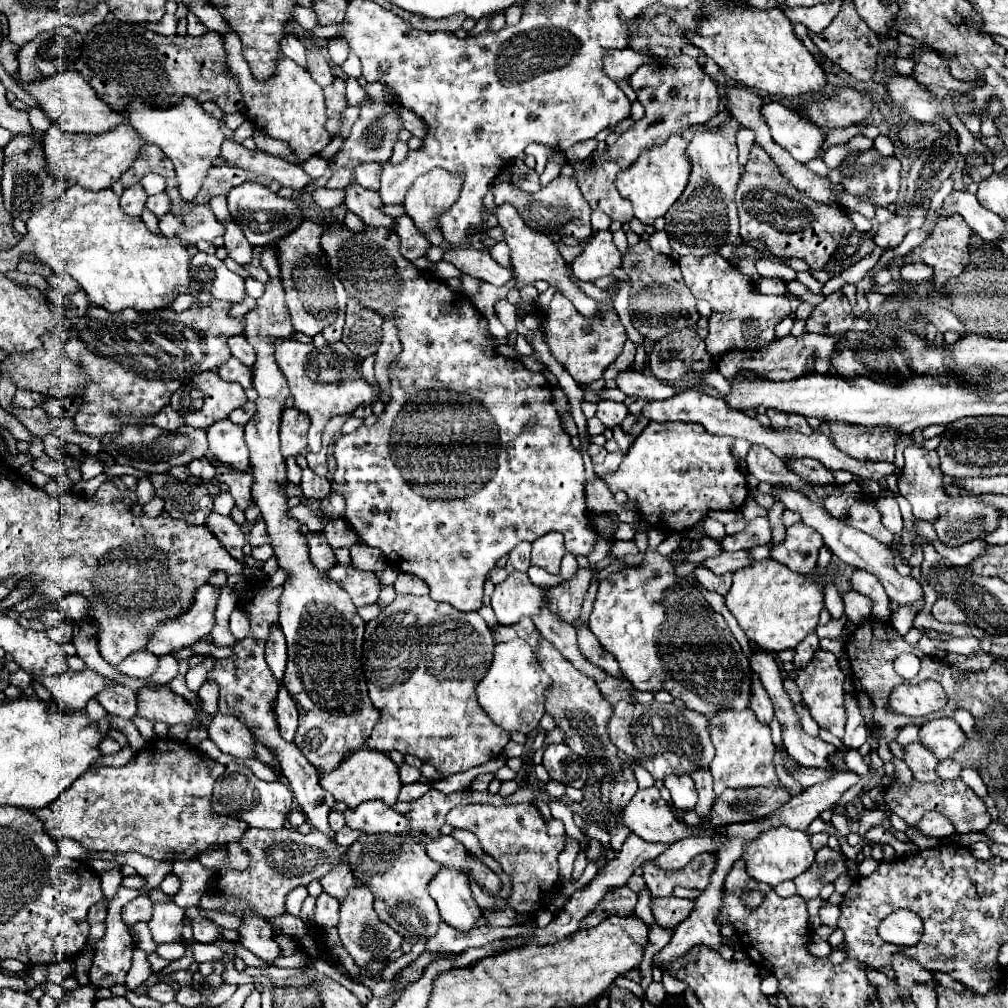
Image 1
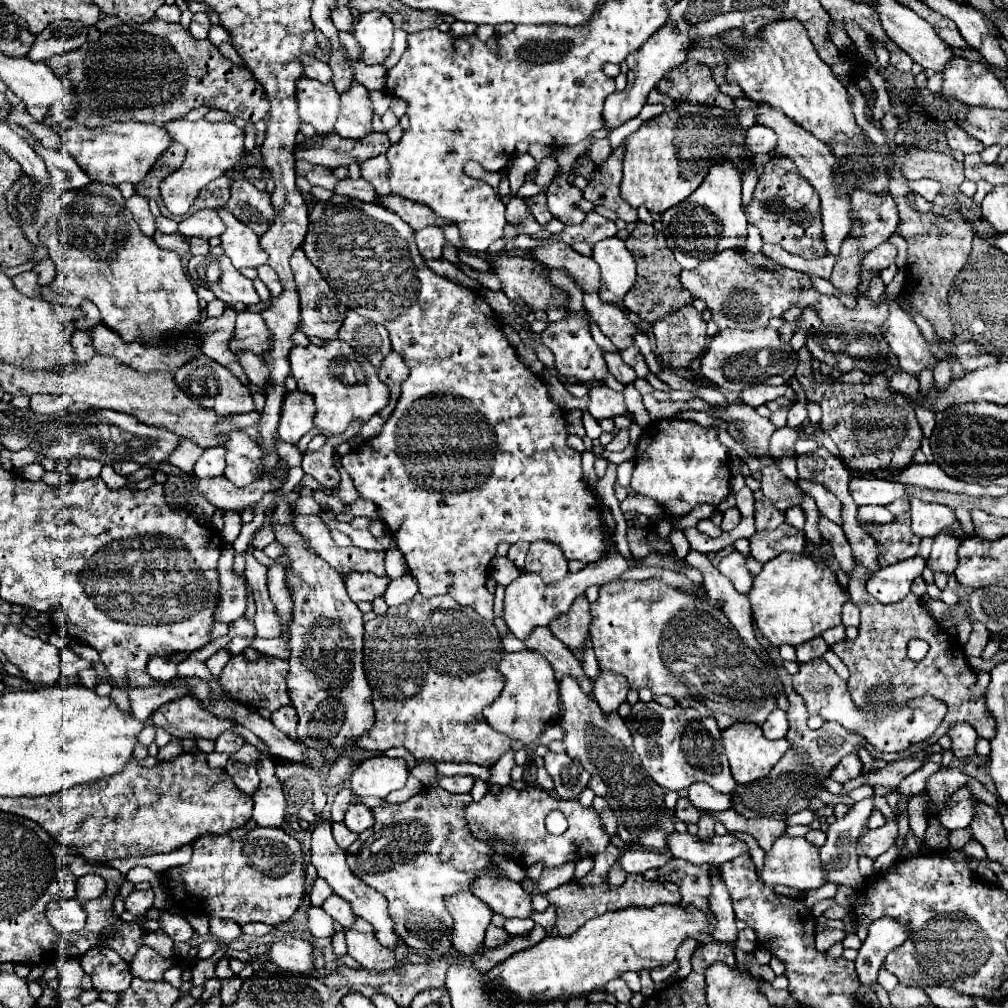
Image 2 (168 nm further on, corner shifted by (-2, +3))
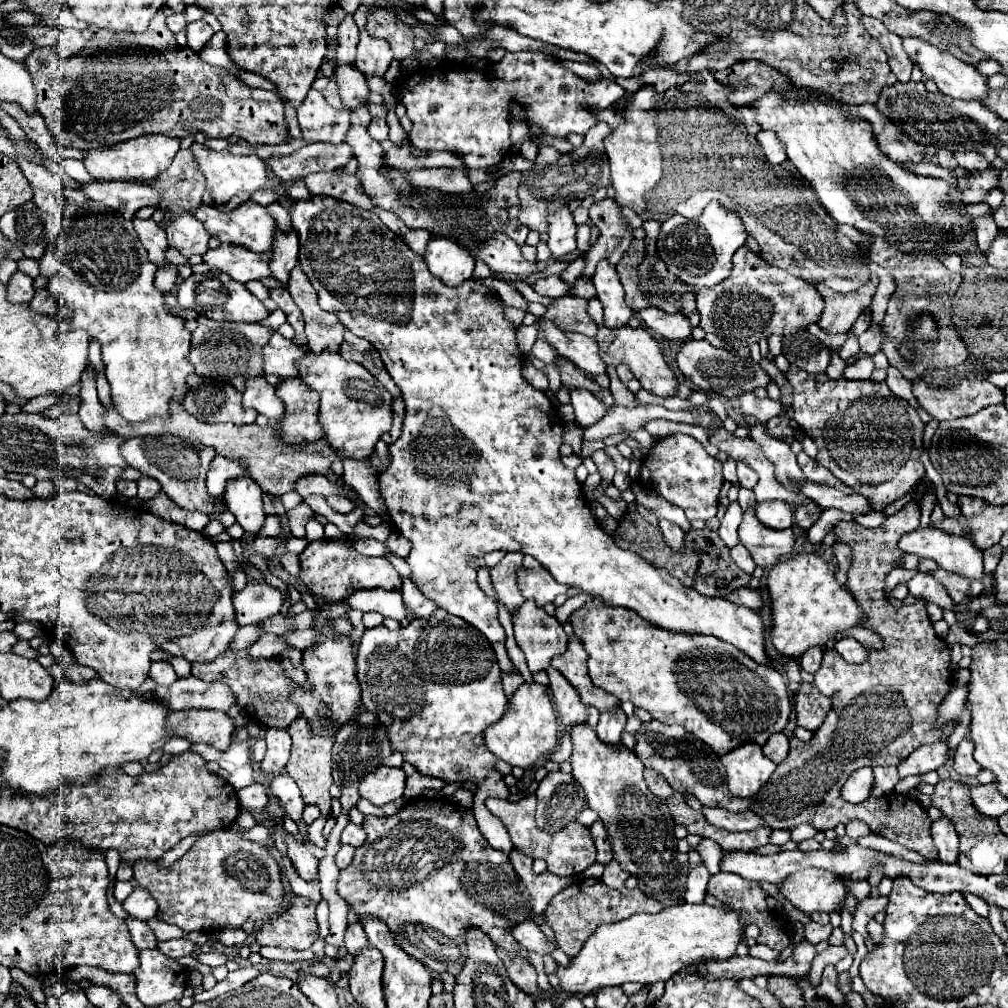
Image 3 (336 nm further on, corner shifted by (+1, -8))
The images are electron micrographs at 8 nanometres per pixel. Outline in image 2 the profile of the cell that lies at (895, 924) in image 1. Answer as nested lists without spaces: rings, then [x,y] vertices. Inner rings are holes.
[[[892,917],[876,919],[870,929],[868,937],[862,943],[856,959],[856,973],[862,983],[872,987],[876,983],[876,973],[884,961],[884,957],[902,945],[908,939],[908,931]]]

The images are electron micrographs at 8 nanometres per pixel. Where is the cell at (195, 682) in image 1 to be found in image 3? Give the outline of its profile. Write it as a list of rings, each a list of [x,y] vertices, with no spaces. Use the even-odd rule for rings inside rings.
[[[261,634],[259,640],[255,640],[249,648],[249,660],[261,660],[261,658],[275,658],[285,650],[285,640],[277,634]]]

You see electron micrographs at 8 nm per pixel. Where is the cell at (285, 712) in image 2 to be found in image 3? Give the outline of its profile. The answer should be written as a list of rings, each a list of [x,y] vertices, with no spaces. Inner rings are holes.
[[[267,728],[265,740],[267,740],[267,754],[261,762],[261,768],[265,774],[279,774],[289,760],[291,736],[287,728]]]

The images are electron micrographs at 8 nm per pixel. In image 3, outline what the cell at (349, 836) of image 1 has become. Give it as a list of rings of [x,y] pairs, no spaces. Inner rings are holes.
[[[341,844],[339,852],[337,852],[337,856],[335,856],[335,864],[337,864],[337,868],[339,868],[339,870],[343,870],[343,868],[347,868],[347,866],[351,864],[351,860],[353,860],[353,852],[355,852],[355,848],[353,848],[353,846]]]

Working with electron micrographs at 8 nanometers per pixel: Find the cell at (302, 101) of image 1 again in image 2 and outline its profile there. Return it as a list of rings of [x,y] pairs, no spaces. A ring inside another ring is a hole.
[[[302,77],[298,81],[298,107],[302,123],[310,123],[318,135],[326,135],[338,119],[340,95],[332,85]]]

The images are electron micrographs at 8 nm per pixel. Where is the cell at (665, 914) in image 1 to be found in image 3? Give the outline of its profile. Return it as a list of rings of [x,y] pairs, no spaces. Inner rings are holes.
[[[581,878],[553,896],[553,900],[545,910],[545,918],[553,928],[555,940],[559,942],[561,950],[567,956],[575,956],[581,950],[583,942],[595,932],[597,926],[619,922],[641,912],[661,912],[663,908],[665,906],[659,900],[643,894],[639,888],[629,890],[623,886],[619,890],[611,890],[601,882],[601,878]]]

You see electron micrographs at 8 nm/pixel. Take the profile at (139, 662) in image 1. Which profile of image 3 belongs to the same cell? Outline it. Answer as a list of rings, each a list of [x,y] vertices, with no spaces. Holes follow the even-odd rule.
[[[153,662],[149,670],[149,678],[153,678],[159,686],[169,686],[177,680],[173,666],[169,662]]]

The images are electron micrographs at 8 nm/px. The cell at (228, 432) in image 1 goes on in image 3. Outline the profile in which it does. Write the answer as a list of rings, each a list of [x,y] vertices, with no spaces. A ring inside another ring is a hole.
[[[251,476],[231,478],[225,486],[225,504],[229,512],[237,518],[239,526],[247,534],[255,534],[261,530],[265,520],[265,510],[261,502],[261,488]]]

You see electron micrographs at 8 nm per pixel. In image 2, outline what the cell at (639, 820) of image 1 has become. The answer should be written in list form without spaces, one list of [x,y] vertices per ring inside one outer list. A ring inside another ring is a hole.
[[[674,833],[668,837],[668,849],[672,857],[680,857],[684,861],[690,861],[694,865],[714,865],[720,867],[726,861],[732,861],[740,855],[750,855],[750,849],[744,841],[740,841],[736,835],[716,835],[708,843],[702,843],[690,833]]]

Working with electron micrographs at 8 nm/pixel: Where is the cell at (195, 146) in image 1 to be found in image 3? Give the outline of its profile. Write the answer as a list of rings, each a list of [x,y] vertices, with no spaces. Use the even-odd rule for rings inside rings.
[[[193,142],[191,144],[191,152],[195,156],[195,162],[197,162],[197,168],[199,172],[205,176],[207,180],[207,192],[213,194],[213,200],[217,204],[227,204],[231,196],[235,196],[237,192],[255,192],[259,190],[261,186],[267,184],[269,180],[269,174],[267,174],[267,168],[265,168],[265,162],[255,156],[255,154],[249,154],[249,156],[241,156],[241,154],[231,154],[229,150],[221,150],[221,152],[215,152],[199,142]]]

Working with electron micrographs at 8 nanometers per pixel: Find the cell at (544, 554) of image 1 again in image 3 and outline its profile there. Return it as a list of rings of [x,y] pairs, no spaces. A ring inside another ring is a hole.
[[[523,558],[523,566],[517,574],[517,584],[523,598],[533,598],[537,606],[545,606],[553,602],[555,596],[569,590],[569,586],[559,584],[535,558]]]

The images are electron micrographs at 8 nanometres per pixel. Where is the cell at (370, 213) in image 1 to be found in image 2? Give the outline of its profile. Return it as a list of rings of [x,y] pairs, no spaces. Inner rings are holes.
[[[400,195],[380,197],[380,205],[394,211],[396,215],[400,215],[414,231],[420,231],[430,225],[444,227],[444,225],[452,223],[448,219],[440,219],[440,215],[436,215],[434,211],[428,211],[428,207],[424,207],[424,203],[412,203],[410,199],[400,199]]]

